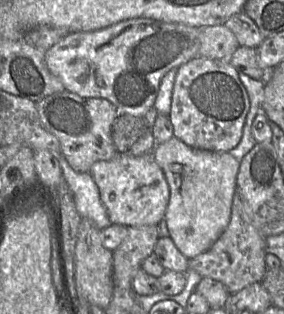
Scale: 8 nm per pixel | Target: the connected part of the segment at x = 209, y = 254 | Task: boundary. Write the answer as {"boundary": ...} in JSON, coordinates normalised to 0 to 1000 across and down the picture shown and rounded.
{"boundary":[[[831,596],[803,720],[729,799],[662,828],[662,850],[711,885],[743,885],[778,898],[810,936],[820,936],[880,904],[923,895],[940,860],[937,790],[937,758],[891,717],[877,662]]]}

